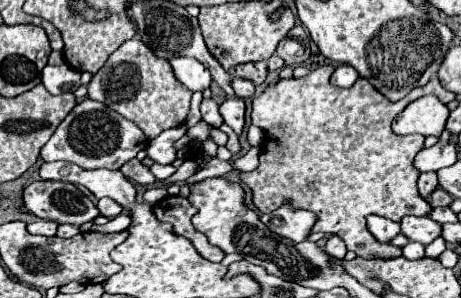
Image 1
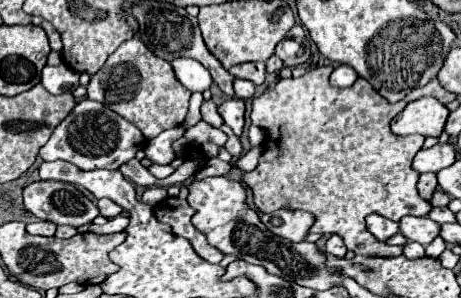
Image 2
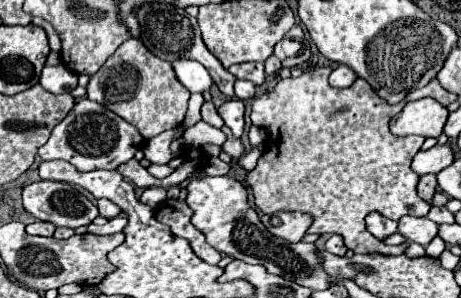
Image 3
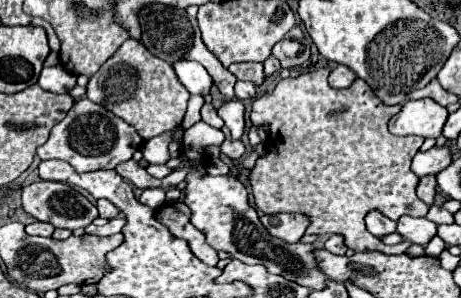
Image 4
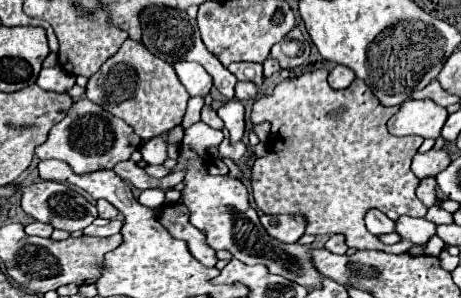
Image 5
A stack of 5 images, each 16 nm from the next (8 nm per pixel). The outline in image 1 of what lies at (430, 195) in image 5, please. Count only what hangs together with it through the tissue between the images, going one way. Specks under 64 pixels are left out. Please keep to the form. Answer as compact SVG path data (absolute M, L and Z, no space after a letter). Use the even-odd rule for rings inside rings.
M434 172L420 174L420 180L418 180L418 192L420 192L422 198L428 198L428 194L432 194L436 188L438 188L438 180L436 180L436 174L434 174Z

